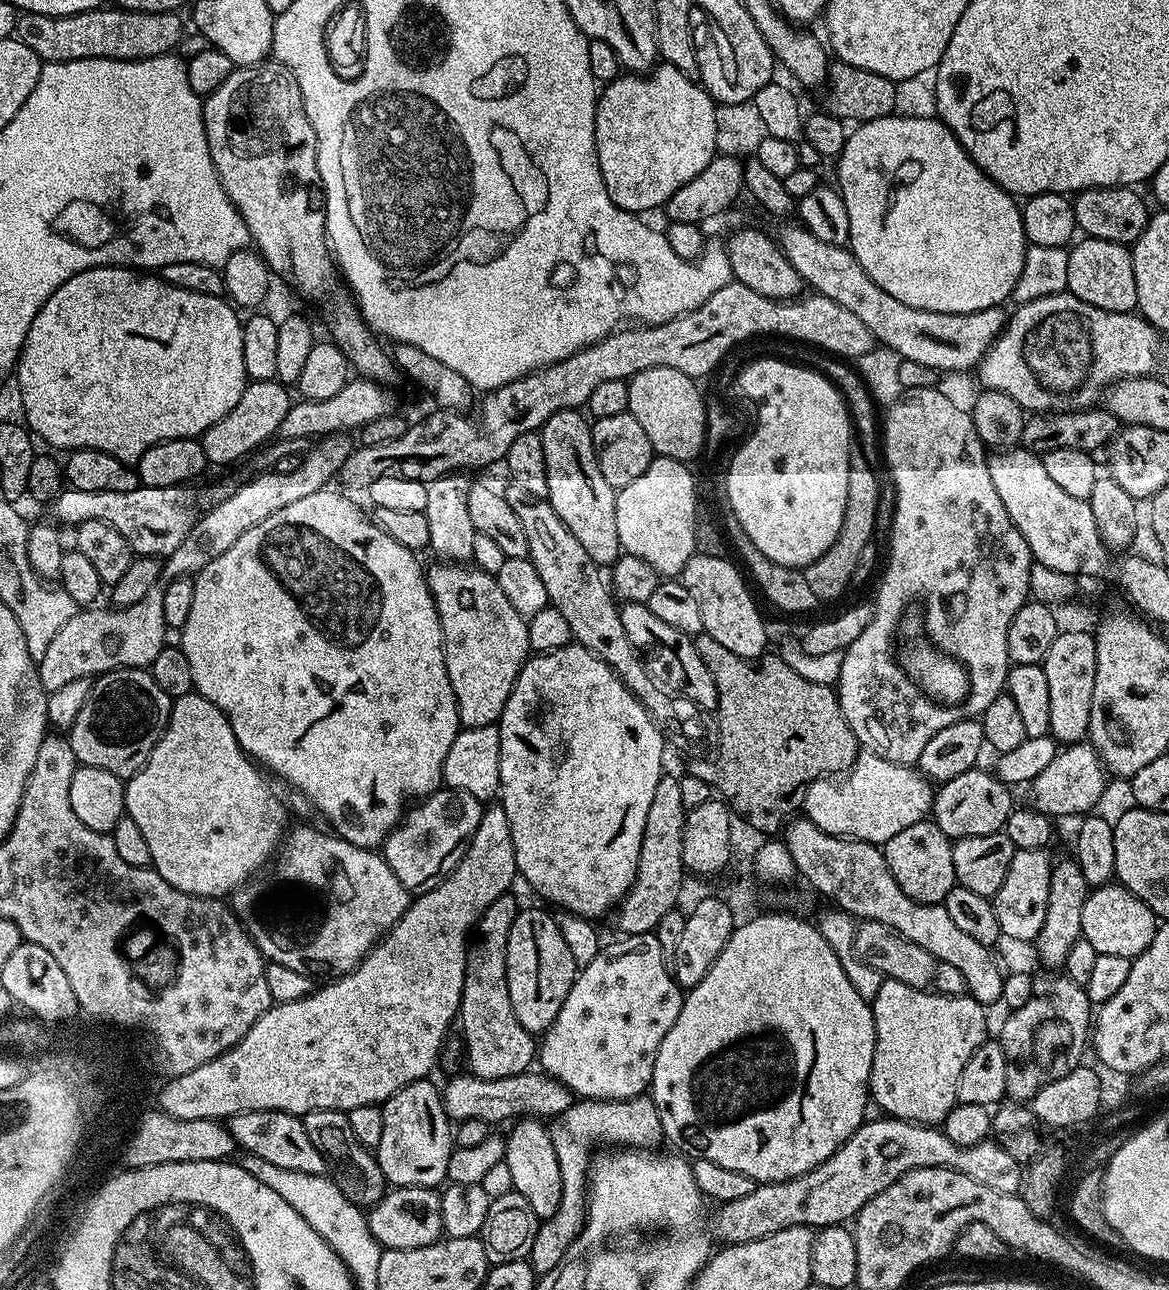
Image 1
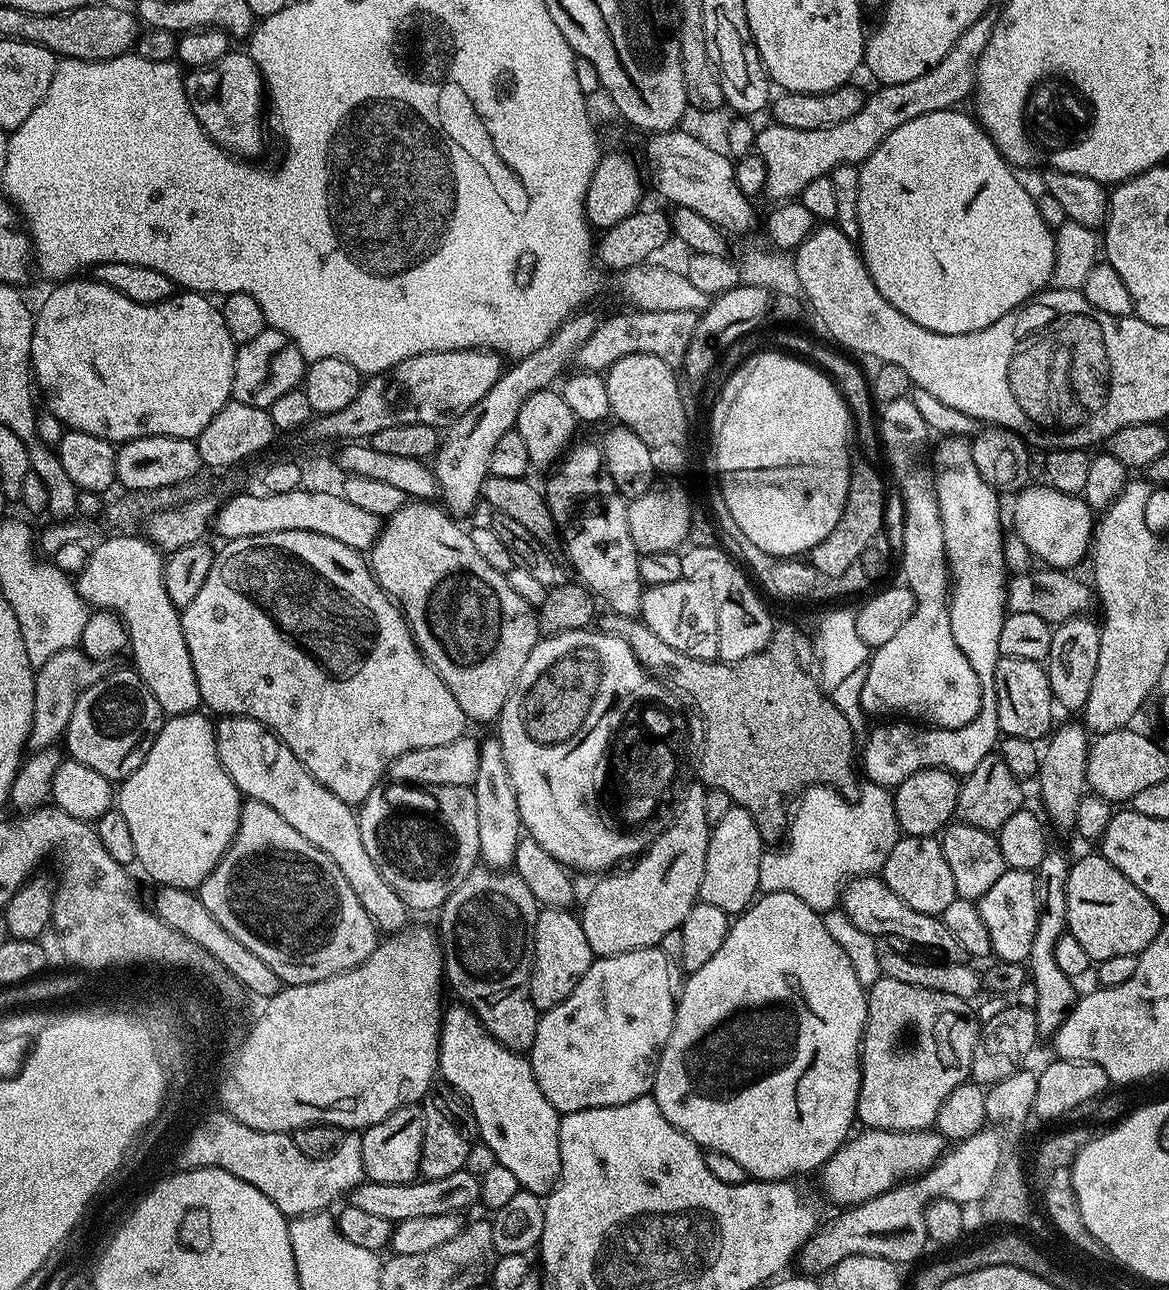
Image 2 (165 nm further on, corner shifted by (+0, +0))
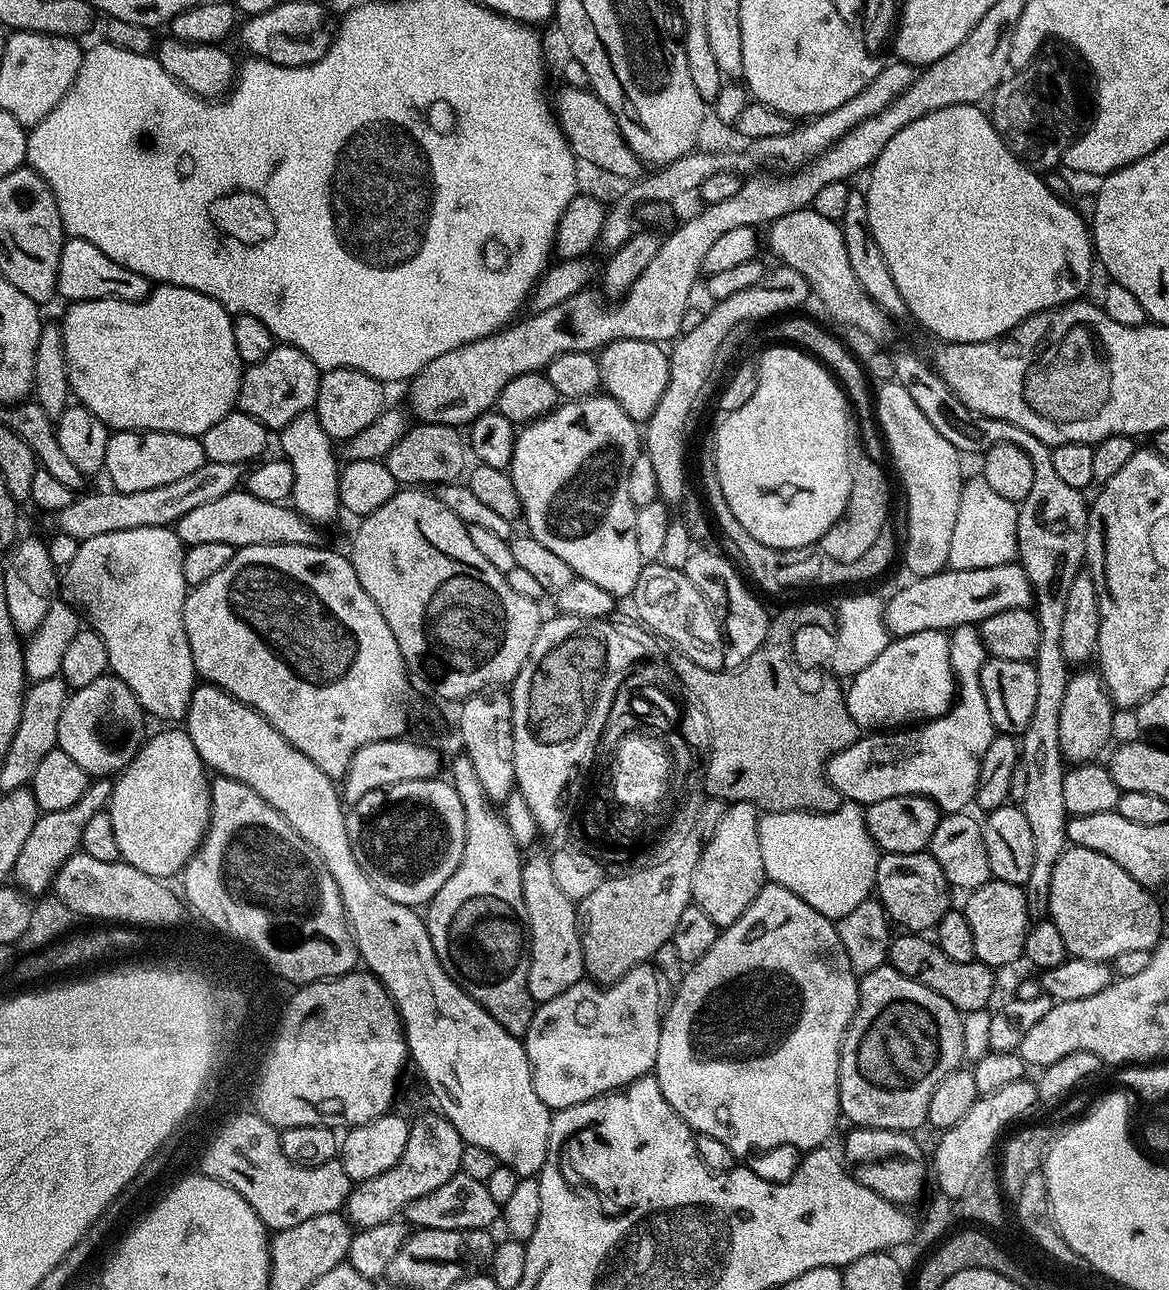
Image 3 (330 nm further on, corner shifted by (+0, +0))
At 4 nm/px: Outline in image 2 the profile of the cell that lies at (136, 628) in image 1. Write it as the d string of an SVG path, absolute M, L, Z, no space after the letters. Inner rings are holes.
M75 646L58 650L54 658L35 669L34 718L27 742L29 749L48 748L59 736L61 739L65 735L70 714L74 714L76 700L102 675L102 668L96 664L99 663L93 657Z

